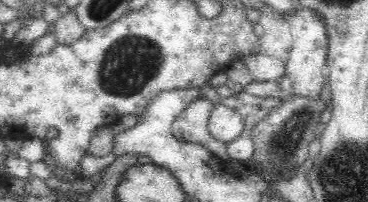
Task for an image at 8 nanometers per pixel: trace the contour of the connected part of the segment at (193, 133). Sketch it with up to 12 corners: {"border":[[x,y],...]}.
{"border":[[194,98],[172,122],[181,141],[200,143],[230,161],[227,143],[207,127],[213,106]]}

